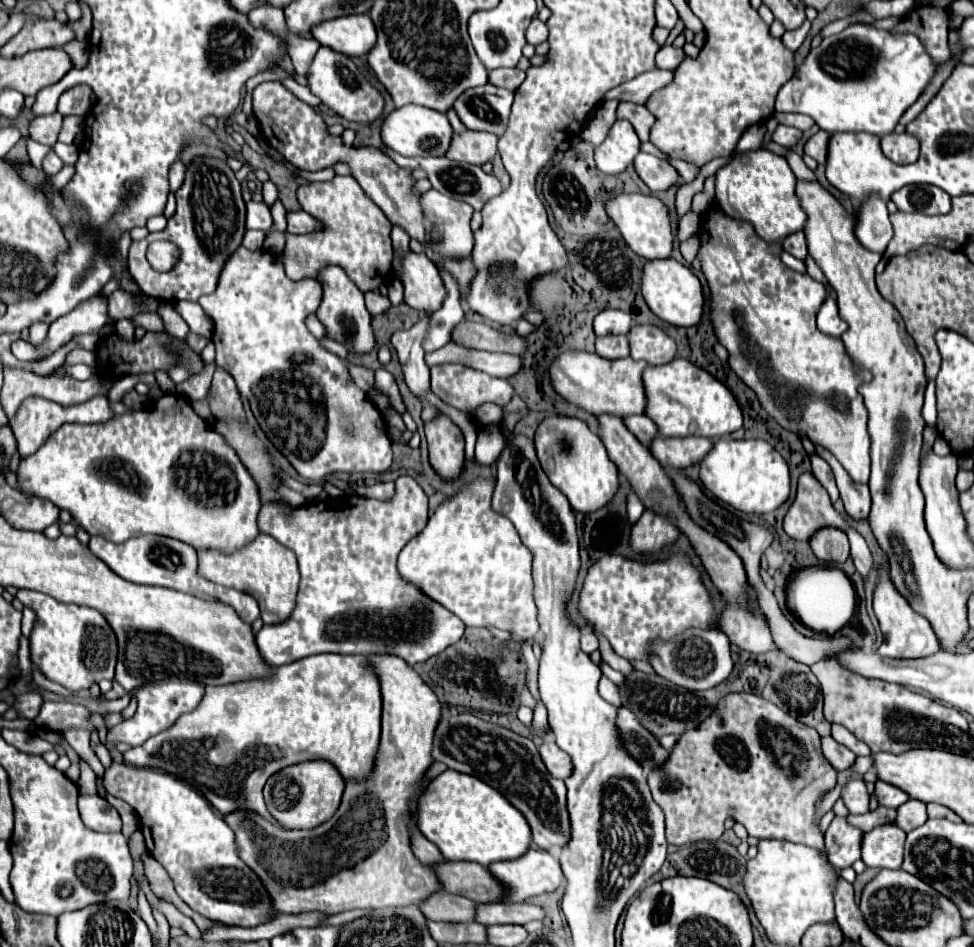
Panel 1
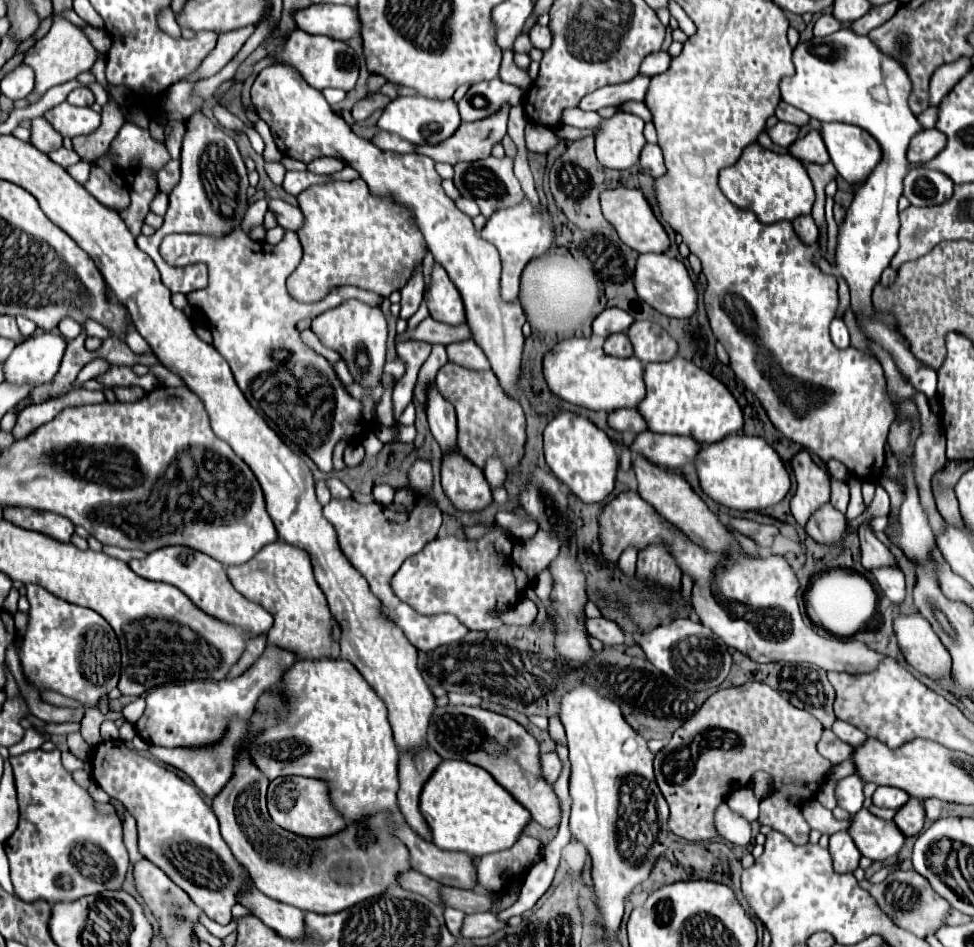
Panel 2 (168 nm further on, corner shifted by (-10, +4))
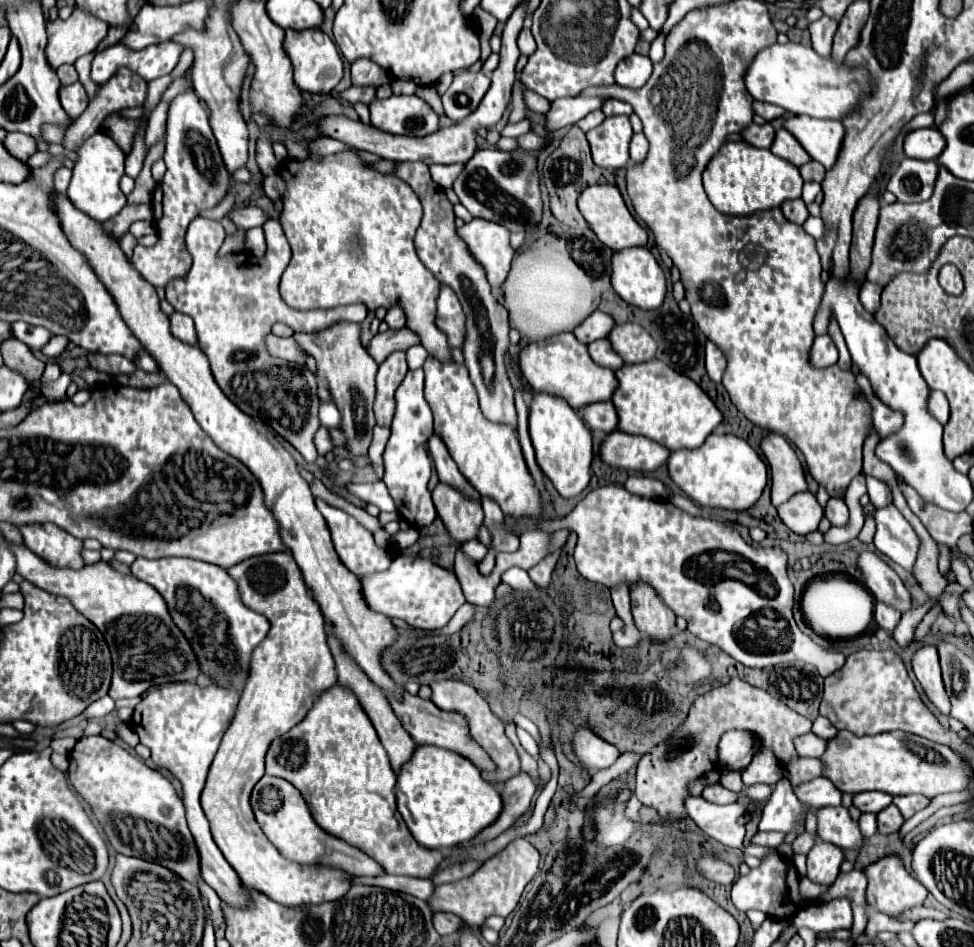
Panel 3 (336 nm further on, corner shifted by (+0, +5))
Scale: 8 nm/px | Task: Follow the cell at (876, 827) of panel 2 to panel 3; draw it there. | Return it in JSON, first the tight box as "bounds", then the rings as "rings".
{"bounds":[815,807,863,849],"rings":[[[823,807],[815,811],[817,835],[823,841],[831,841],[841,849],[859,849],[863,845],[863,835],[859,825],[851,819],[845,807]]]}

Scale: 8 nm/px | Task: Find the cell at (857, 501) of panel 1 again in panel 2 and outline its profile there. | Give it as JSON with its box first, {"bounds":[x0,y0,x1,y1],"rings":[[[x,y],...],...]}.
{"bounds":[859,518,895,570],"rings":[[[867,518],[861,522],[859,526],[859,540],[861,540],[861,564],[871,570],[877,566],[887,566],[887,564],[895,564],[893,554],[875,538],[873,530],[871,530],[871,520]]]}

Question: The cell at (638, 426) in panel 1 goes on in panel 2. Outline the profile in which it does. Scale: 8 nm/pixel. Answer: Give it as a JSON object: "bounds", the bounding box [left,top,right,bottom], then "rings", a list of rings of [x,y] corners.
{"bounds":[609,408,647,432],"rings":[[[623,408],[623,410],[615,410],[609,414],[609,426],[617,432],[645,432],[647,430],[647,422],[645,418],[635,410],[635,408]]]}

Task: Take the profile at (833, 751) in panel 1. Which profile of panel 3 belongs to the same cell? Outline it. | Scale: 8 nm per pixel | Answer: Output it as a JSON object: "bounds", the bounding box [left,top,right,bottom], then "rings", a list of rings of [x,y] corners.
{"bounds":[795,733,827,757],"rings":[[[805,733],[803,737],[795,739],[795,751],[799,757],[821,757],[825,749],[827,749],[827,741],[813,733]]]}

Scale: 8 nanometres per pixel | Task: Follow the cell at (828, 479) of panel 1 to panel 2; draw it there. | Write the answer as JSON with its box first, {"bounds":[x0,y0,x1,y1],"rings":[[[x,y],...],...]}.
{"bounds":[831,476,849,512],"rings":[[[831,476],[831,504],[841,512],[845,512],[849,504],[849,486],[833,476]]]}

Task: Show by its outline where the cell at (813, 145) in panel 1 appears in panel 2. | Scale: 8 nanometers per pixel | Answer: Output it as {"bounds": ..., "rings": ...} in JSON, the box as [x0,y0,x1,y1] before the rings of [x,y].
{"bounds":[789,130,829,164],"rings":[[[811,130],[805,138],[799,138],[797,142],[793,142],[789,146],[789,154],[799,158],[801,162],[815,162],[815,164],[829,162],[829,154],[819,130]]]}

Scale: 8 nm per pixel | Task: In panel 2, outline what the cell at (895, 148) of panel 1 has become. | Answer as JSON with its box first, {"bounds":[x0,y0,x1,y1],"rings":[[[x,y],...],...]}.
{"bounds":[907,128,945,162],"rings":[[[931,128],[931,130],[921,130],[917,132],[907,148],[907,160],[909,162],[927,162],[931,158],[935,158],[943,146],[945,146],[945,134],[941,134],[939,130]]]}

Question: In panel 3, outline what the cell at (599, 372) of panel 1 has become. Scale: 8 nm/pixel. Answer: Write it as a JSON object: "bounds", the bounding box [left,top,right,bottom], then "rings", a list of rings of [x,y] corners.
{"bounds":[519,333,617,411],"rings":[[[561,333],[545,341],[525,345],[519,351],[519,369],[521,369],[521,377],[527,381],[527,385],[533,391],[561,395],[575,411],[579,411],[589,403],[611,401],[617,383],[615,373],[611,369],[593,363],[587,353],[587,345],[579,343],[573,333]]]}

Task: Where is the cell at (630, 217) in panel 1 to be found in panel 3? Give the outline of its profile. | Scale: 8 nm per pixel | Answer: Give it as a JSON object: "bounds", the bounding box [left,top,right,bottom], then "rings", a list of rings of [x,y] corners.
{"bounds":[577,185,647,251],"rings":[[[591,185],[583,189],[583,193],[577,199],[579,211],[585,217],[585,221],[591,225],[593,233],[599,237],[599,241],[613,251],[627,249],[627,247],[637,247],[637,245],[647,245],[647,231],[633,219],[629,213],[619,189],[615,185]]]}

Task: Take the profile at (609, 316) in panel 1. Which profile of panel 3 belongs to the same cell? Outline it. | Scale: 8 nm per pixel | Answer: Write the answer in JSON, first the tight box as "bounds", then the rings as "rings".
{"bounds":[573,311,615,345],"rings":[[[595,311],[595,313],[591,313],[581,325],[575,327],[573,335],[575,335],[581,343],[589,345],[591,341],[597,341],[597,339],[607,337],[609,331],[613,329],[613,325],[615,325],[615,321],[613,321],[611,315],[601,313],[601,311]]]}

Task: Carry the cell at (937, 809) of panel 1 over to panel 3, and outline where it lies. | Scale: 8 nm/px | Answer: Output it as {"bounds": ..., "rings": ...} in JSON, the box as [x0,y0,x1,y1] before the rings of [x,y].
{"bounds":[893,795,929,819],"rings":[[[903,795],[903,797],[893,797],[893,803],[899,807],[901,815],[905,819],[913,817],[919,809],[927,807],[929,805],[929,799],[923,797],[923,795]]]}

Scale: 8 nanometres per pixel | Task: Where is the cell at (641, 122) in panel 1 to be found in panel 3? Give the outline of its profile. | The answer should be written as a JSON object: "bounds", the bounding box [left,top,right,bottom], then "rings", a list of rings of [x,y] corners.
{"bounds":[601,99,633,117],"rings":[[[607,99],[603,101],[603,109],[601,109],[607,117],[609,115],[631,115],[633,109],[629,103],[623,103],[623,101],[617,101],[617,99]]]}

